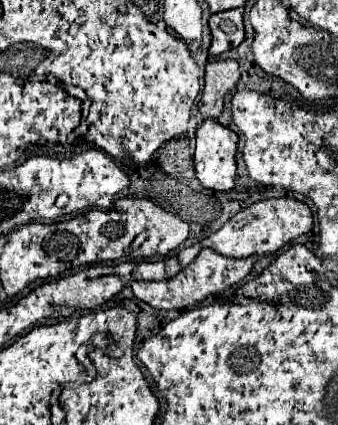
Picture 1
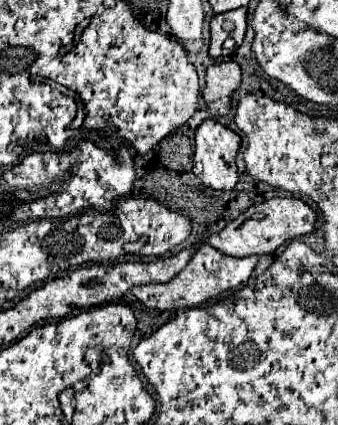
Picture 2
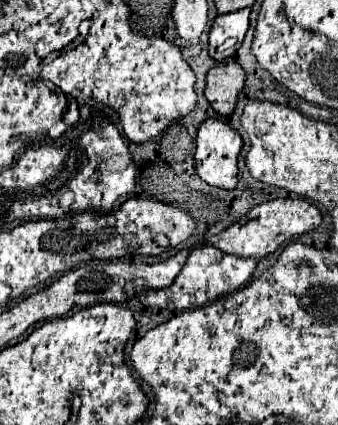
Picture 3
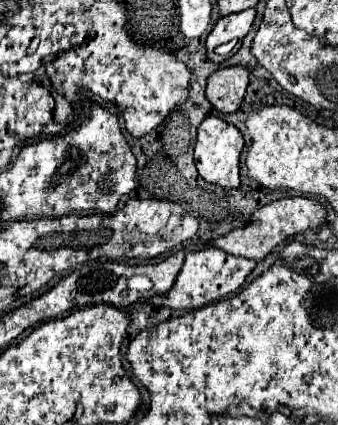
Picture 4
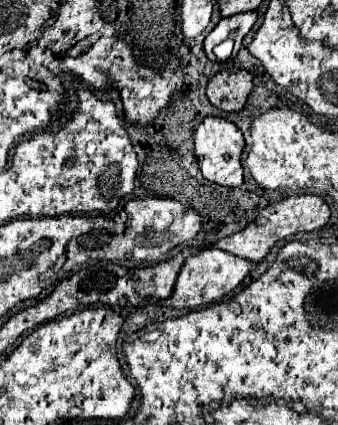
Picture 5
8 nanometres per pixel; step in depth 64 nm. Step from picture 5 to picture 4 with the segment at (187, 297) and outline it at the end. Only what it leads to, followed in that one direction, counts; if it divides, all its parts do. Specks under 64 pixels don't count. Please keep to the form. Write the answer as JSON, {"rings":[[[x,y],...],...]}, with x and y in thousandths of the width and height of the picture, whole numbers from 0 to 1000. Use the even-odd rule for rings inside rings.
{"rings":[[[604,584],[592,593],[556,593],[509,682],[485,696],[456,696],[444,706],[444,715],[491,720],[491,725],[515,725],[515,729],[574,729],[574,725],[627,715],[675,692],[692,692],[722,668],[728,649],[751,635],[751,626],[757,626],[757,616],[746,616],[734,607],[669,598],[651,584]]]}

